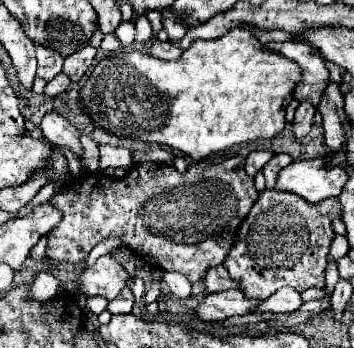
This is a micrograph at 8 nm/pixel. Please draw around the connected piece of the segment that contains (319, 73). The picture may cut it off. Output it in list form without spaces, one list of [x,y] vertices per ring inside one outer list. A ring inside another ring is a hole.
[[[270,41],[270,43],[262,45],[262,49],[278,53],[278,55],[294,61],[302,69],[302,79],[300,79],[300,85],[294,87],[292,97],[296,101],[310,99],[314,105],[318,105],[320,95],[330,77],[328,77],[328,69],[326,69],[324,61],[310,49],[310,45],[300,43],[300,41],[284,41],[284,43]]]

